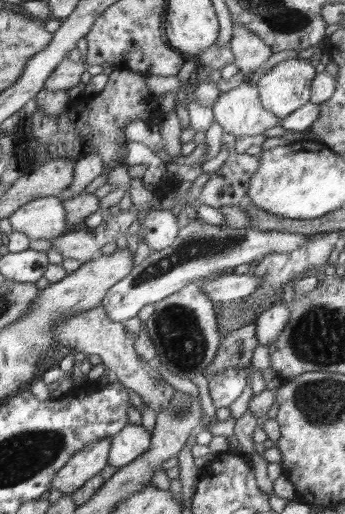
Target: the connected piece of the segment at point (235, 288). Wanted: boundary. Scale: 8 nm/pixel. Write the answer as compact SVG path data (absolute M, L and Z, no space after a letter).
M234 271L220 274L217 279L211 279L201 284L201 292L209 296L213 303L222 301L240 301L247 298L255 289L261 287L261 275L253 273L237 274Z

